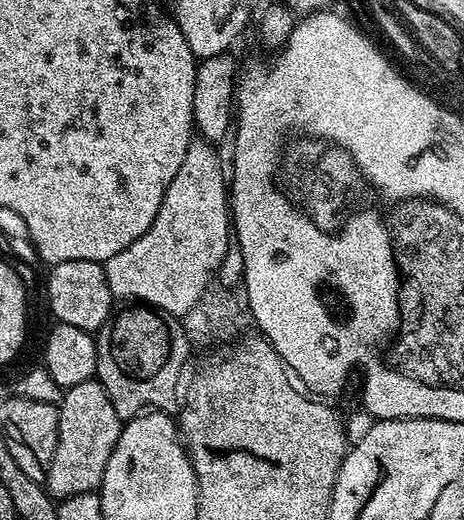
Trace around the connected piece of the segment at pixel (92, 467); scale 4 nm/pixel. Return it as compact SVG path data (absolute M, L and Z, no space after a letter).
M95 379L70 387L63 394L58 408L58 443L48 468L46 488L56 499L97 492L122 428L118 411L114 411L110 395L106 395L100 382Z

